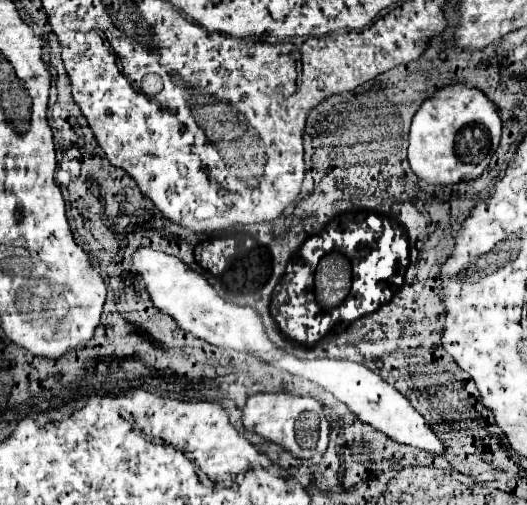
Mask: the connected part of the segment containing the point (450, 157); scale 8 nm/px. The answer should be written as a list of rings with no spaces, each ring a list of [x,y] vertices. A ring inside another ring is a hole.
[[[449,85],[427,99],[413,117],[409,131],[409,161],[413,173],[431,185],[453,185],[477,179],[489,165],[501,137],[501,119],[483,91]]]

